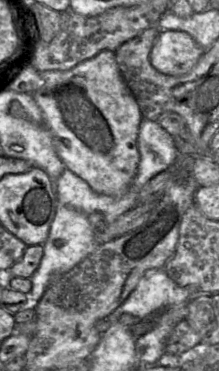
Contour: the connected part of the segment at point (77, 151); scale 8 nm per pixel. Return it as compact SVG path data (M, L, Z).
M103 50L69 70L39 73L41 85L30 93L42 112L55 152L65 168L86 181L96 193L123 195L137 173L138 135L143 116L120 73L115 52Z

